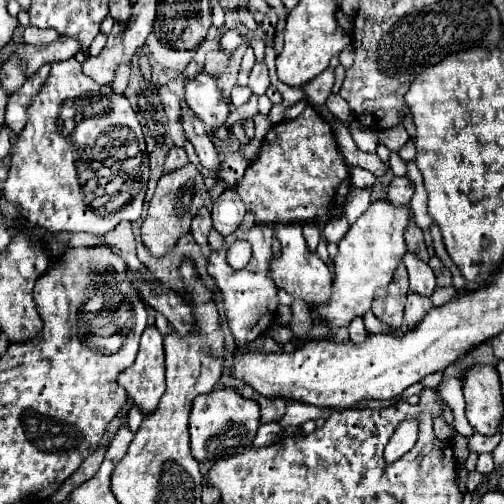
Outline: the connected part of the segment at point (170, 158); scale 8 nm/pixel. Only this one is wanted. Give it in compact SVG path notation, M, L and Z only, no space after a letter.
M174 146L174 148L168 152L168 156L166 156L166 162L164 162L164 172L172 170L172 168L180 168L180 166L184 166L186 162L188 162L188 158L186 158L184 148Z

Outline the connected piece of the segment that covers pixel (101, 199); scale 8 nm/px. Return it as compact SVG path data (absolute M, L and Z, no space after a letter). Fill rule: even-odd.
M76 58L52 64L48 80L28 108L28 122L12 146L10 162L10 174L4 182L4 198L12 206L20 208L22 216L28 218L30 224L40 226L46 232L88 232L102 236L122 220L130 222L140 218L150 174L140 122L128 98L116 94L112 86L100 86L88 78ZM126 158L134 158L134 166L128 166L128 182L90 182L96 178L96 166L118 170Z

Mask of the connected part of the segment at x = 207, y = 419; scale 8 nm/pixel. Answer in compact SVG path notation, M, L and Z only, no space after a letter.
M220 388L208 394L200 394L194 398L192 412L190 412L190 438L192 432L202 432L204 436L196 436L192 442L192 456L200 464L212 466L218 458L228 458L240 454L252 446L256 430L260 426L260 406L254 400L242 398L234 388Z

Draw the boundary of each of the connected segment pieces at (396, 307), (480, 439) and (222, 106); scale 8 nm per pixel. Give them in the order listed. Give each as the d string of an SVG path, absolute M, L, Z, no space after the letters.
M400 262L386 294L376 298L372 306L374 316L392 328L402 328L406 296L408 296L408 274L406 274L406 266Z
M472 434L468 436L468 450L482 454L482 452L492 452L500 442L500 434L496 436L484 436L484 434Z
M206 72L186 82L186 104L210 130L224 126L230 114L228 102L218 90L216 80Z

